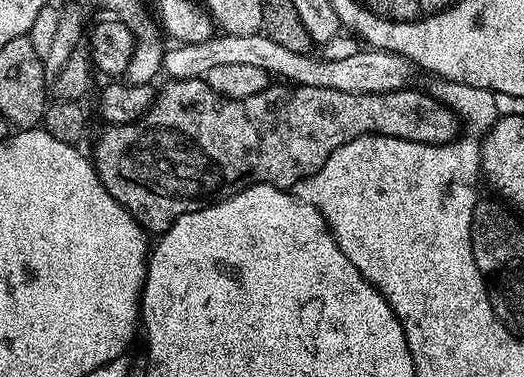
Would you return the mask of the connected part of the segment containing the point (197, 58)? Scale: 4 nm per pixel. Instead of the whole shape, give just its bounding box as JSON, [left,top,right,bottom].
[162,32,416,94]

